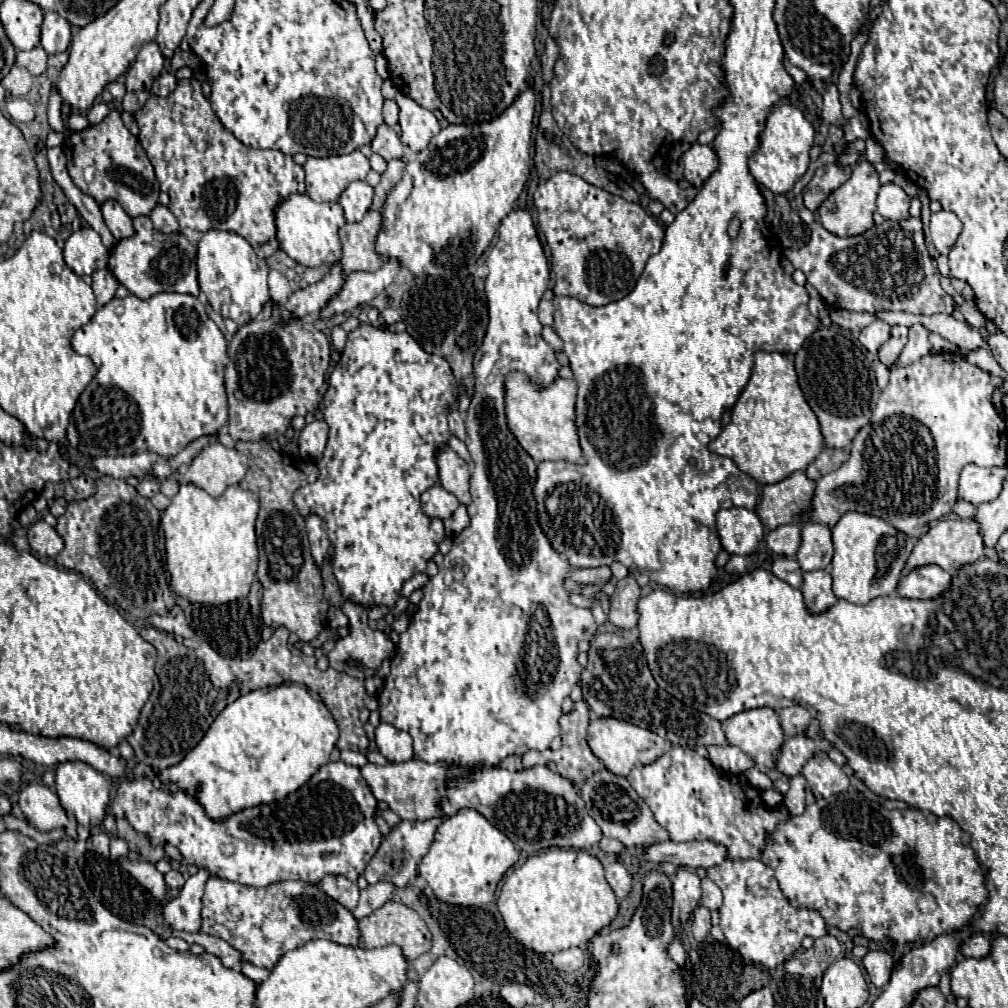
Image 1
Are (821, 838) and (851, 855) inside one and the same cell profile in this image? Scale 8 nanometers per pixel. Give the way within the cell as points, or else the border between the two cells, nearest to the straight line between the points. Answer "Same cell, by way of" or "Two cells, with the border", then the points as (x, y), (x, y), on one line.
Same cell, by way of (836, 851)

